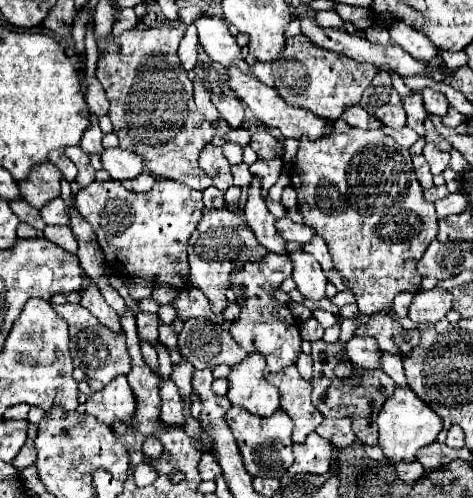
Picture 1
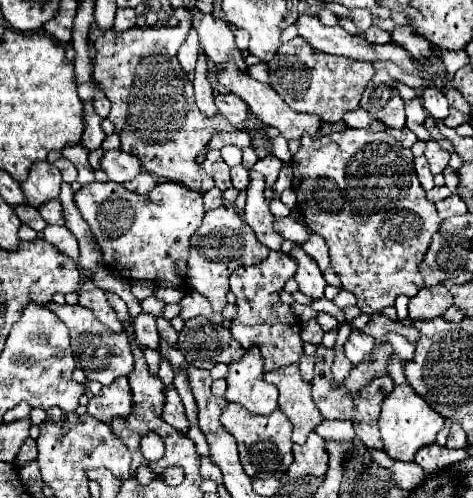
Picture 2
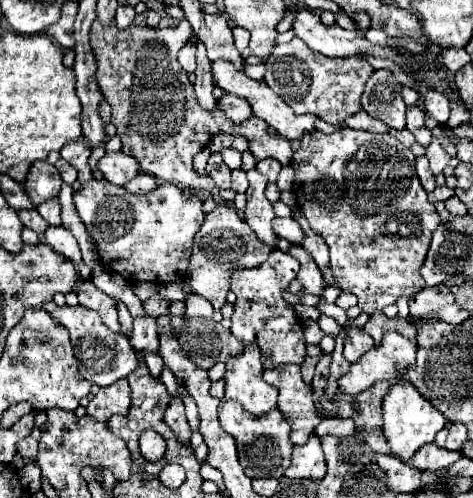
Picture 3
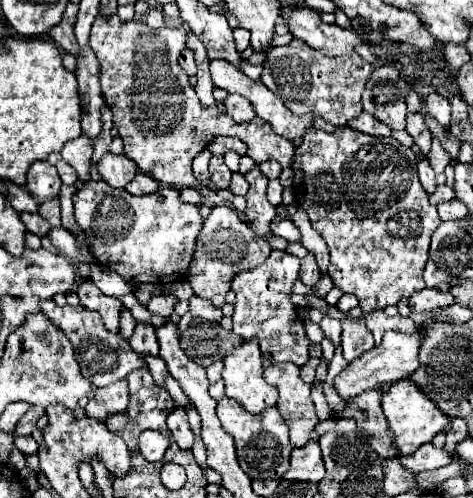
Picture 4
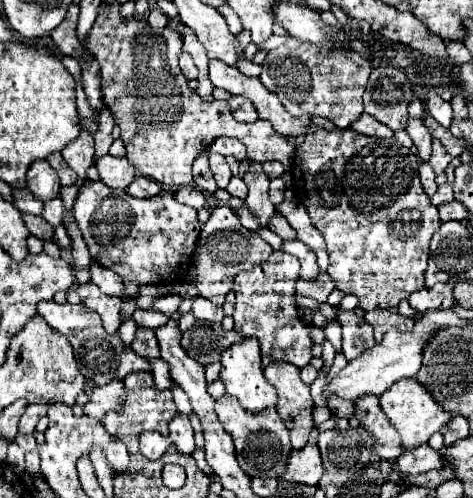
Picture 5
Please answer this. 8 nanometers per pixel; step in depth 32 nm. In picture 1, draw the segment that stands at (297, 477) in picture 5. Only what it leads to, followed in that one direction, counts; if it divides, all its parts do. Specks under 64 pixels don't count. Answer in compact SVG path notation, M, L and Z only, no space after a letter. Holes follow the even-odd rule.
M316 432L308 434L306 442L294 444L294 464L288 468L290 474L324 474L332 466L334 456L334 444L318 436Z

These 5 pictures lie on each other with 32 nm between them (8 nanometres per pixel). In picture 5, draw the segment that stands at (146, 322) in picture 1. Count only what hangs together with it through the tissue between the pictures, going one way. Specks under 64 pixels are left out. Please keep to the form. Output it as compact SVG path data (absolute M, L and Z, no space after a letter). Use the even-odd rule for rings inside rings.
M138 328L134 342L130 346L142 358L158 358L160 356L158 344L156 344L156 334L152 328Z

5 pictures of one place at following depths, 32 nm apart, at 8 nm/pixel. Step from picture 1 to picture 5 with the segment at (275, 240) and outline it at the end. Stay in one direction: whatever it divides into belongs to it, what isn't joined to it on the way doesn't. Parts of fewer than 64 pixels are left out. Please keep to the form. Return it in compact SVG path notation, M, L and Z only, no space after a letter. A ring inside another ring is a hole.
M252 162L248 172L244 174L244 182L248 184L248 196L246 196L246 206L250 212L258 218L260 228L266 228L270 218L276 214L276 206L268 200L268 176L262 170L262 164Z

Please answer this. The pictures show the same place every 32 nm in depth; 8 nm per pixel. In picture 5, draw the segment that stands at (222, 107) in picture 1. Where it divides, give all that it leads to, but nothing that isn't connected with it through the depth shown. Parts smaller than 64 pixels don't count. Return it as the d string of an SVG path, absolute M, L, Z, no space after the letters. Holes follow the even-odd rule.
M230 96L228 100L228 106L230 106L230 114L238 120L238 122L252 122L252 120L258 120L258 114L252 106L252 102L248 98L242 98L242 96Z

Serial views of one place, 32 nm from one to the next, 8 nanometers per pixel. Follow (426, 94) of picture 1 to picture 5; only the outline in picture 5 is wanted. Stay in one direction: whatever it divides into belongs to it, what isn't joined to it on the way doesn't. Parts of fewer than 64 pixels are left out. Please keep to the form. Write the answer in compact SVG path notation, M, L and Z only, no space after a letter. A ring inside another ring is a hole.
M430 96L428 102L426 102L426 110L428 110L428 114L430 114L434 120L438 120L444 128L450 126L450 122L452 122L452 106L450 106L450 102L442 100L440 96Z

